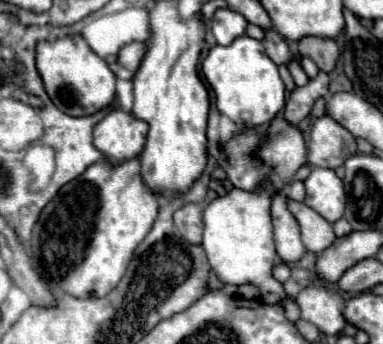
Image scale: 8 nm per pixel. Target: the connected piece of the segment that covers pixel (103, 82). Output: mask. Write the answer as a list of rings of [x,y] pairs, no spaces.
[[[82,35],[60,37],[56,41],[40,41],[36,45],[36,69],[52,103],[66,115],[92,115],[114,101],[114,73],[108,63],[98,57]]]

